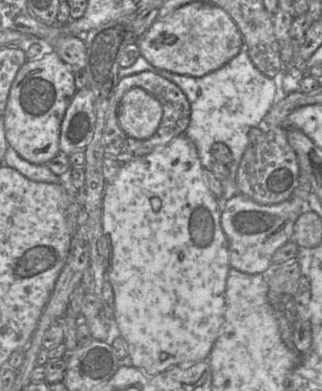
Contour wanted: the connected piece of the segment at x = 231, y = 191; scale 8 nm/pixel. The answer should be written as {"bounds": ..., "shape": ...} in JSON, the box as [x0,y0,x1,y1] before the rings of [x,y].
{"bounds":[119,48,277,201],"shape":[[[243,48],[235,57],[221,68],[202,77],[179,75],[151,65],[142,55],[135,63],[126,68],[120,68],[119,80],[136,73],[150,71],[176,84],[186,95],[191,108],[190,124],[185,135],[195,144],[200,162],[204,168],[211,169],[215,160],[211,153],[214,143],[225,144],[232,153],[232,161],[226,166],[229,176],[221,181],[223,193],[220,201],[228,201],[240,193],[236,176],[242,155],[250,145],[248,133],[251,128],[258,127],[263,118],[277,101],[276,84],[273,78],[261,73],[251,61]]]}

